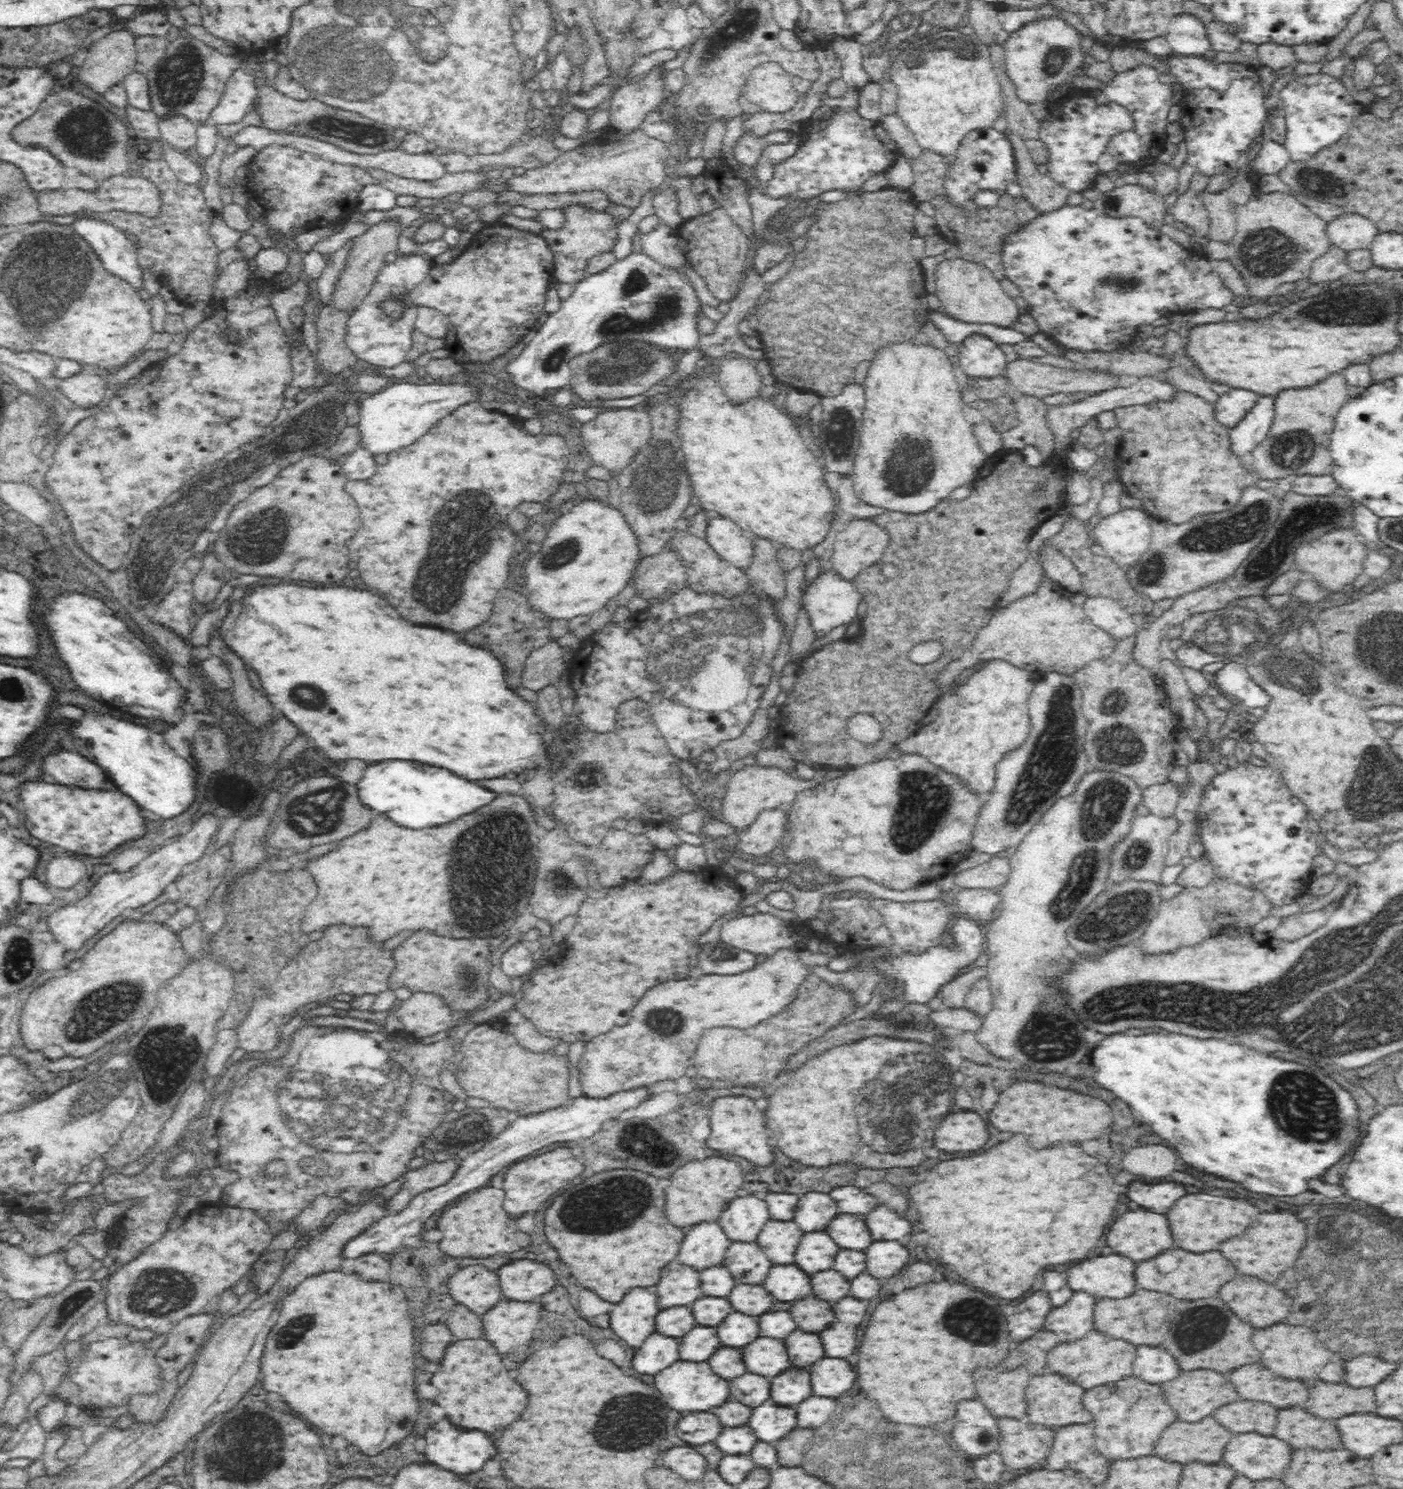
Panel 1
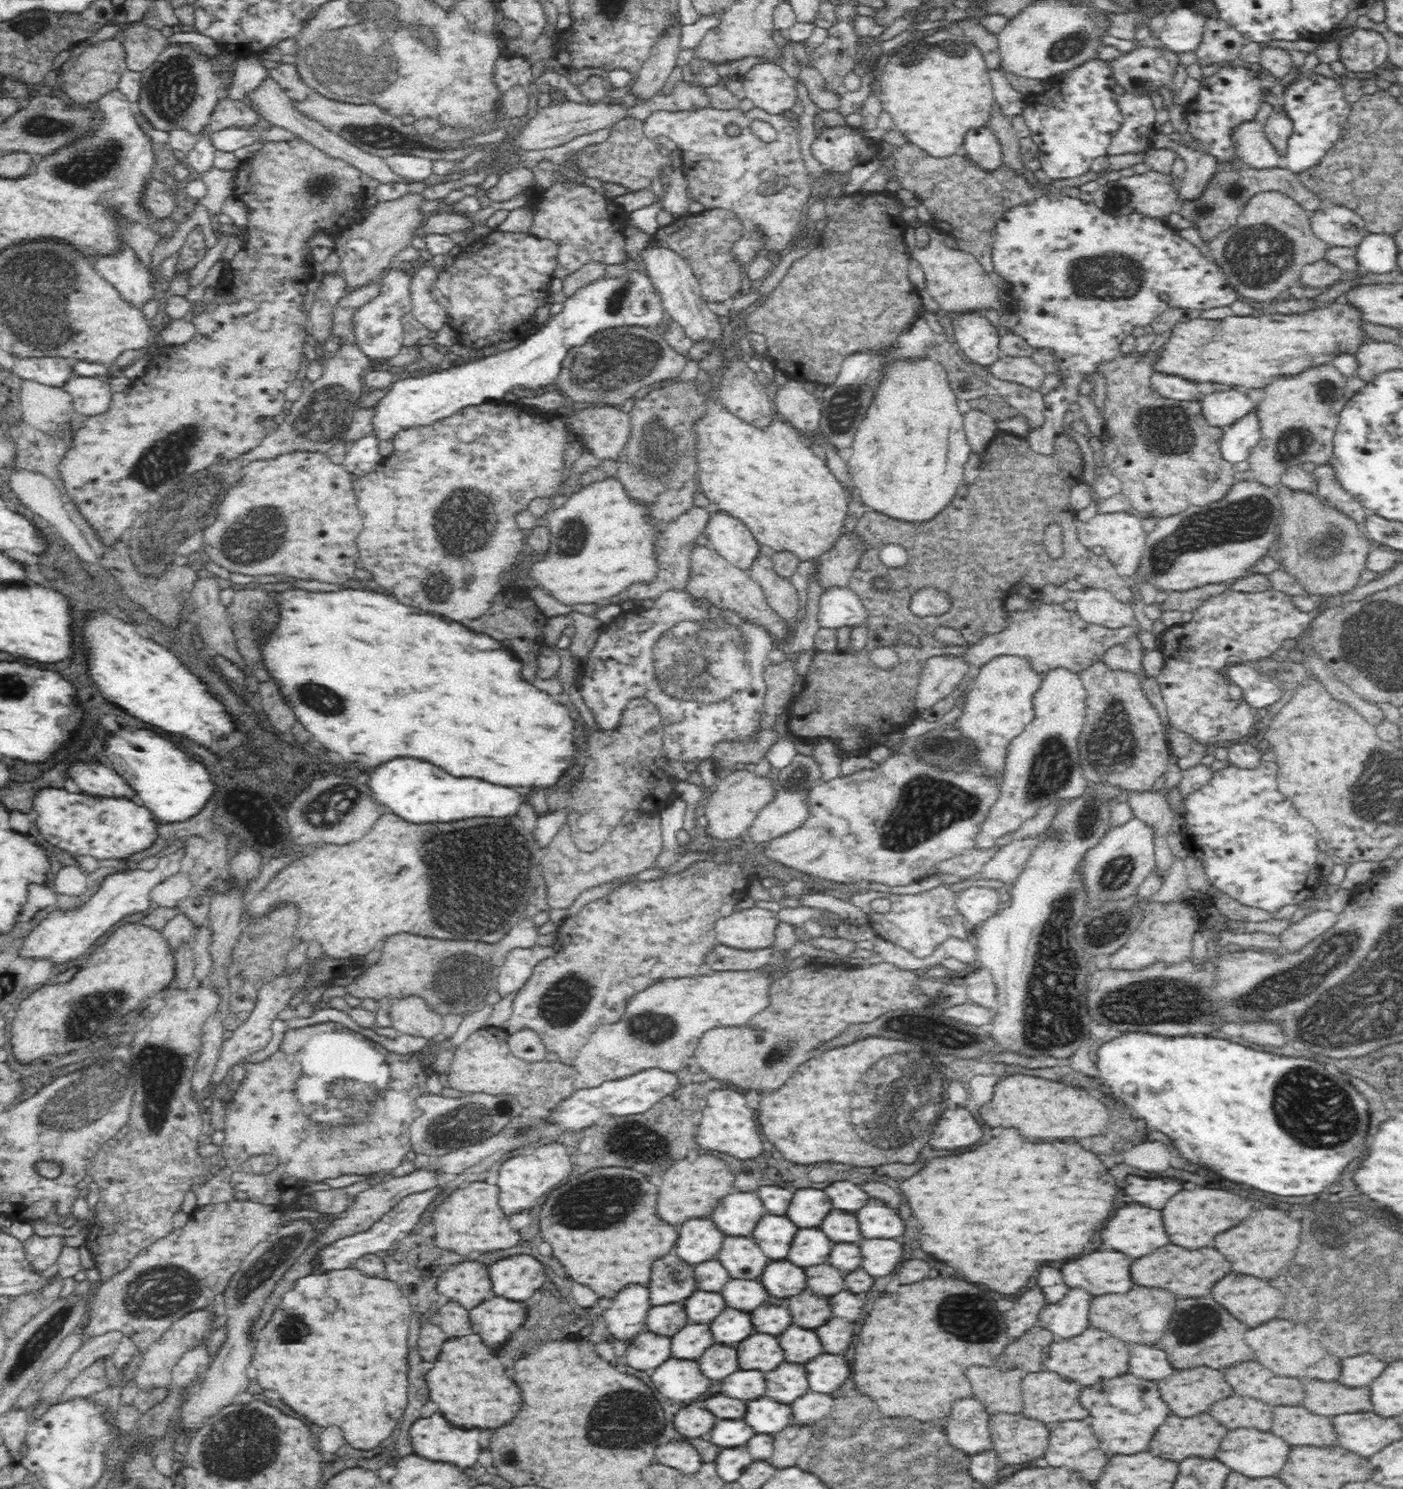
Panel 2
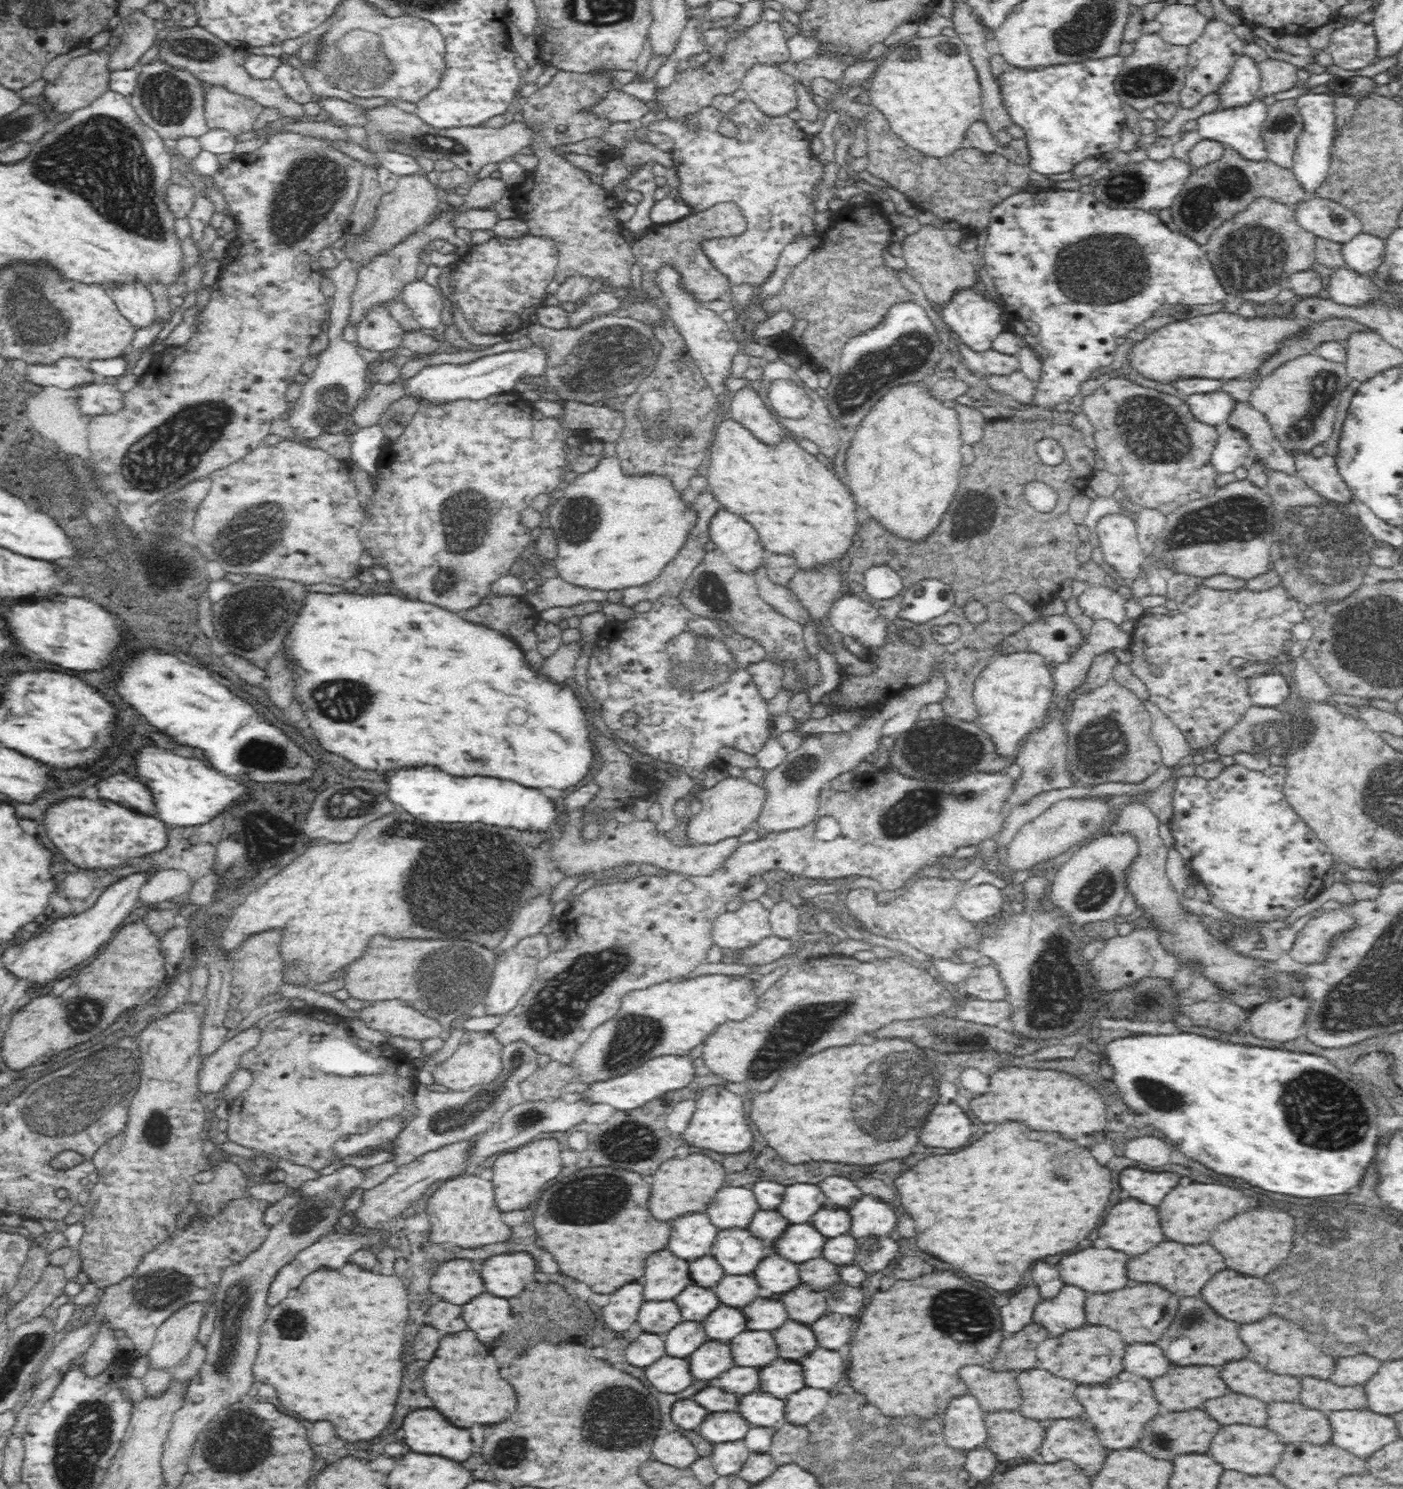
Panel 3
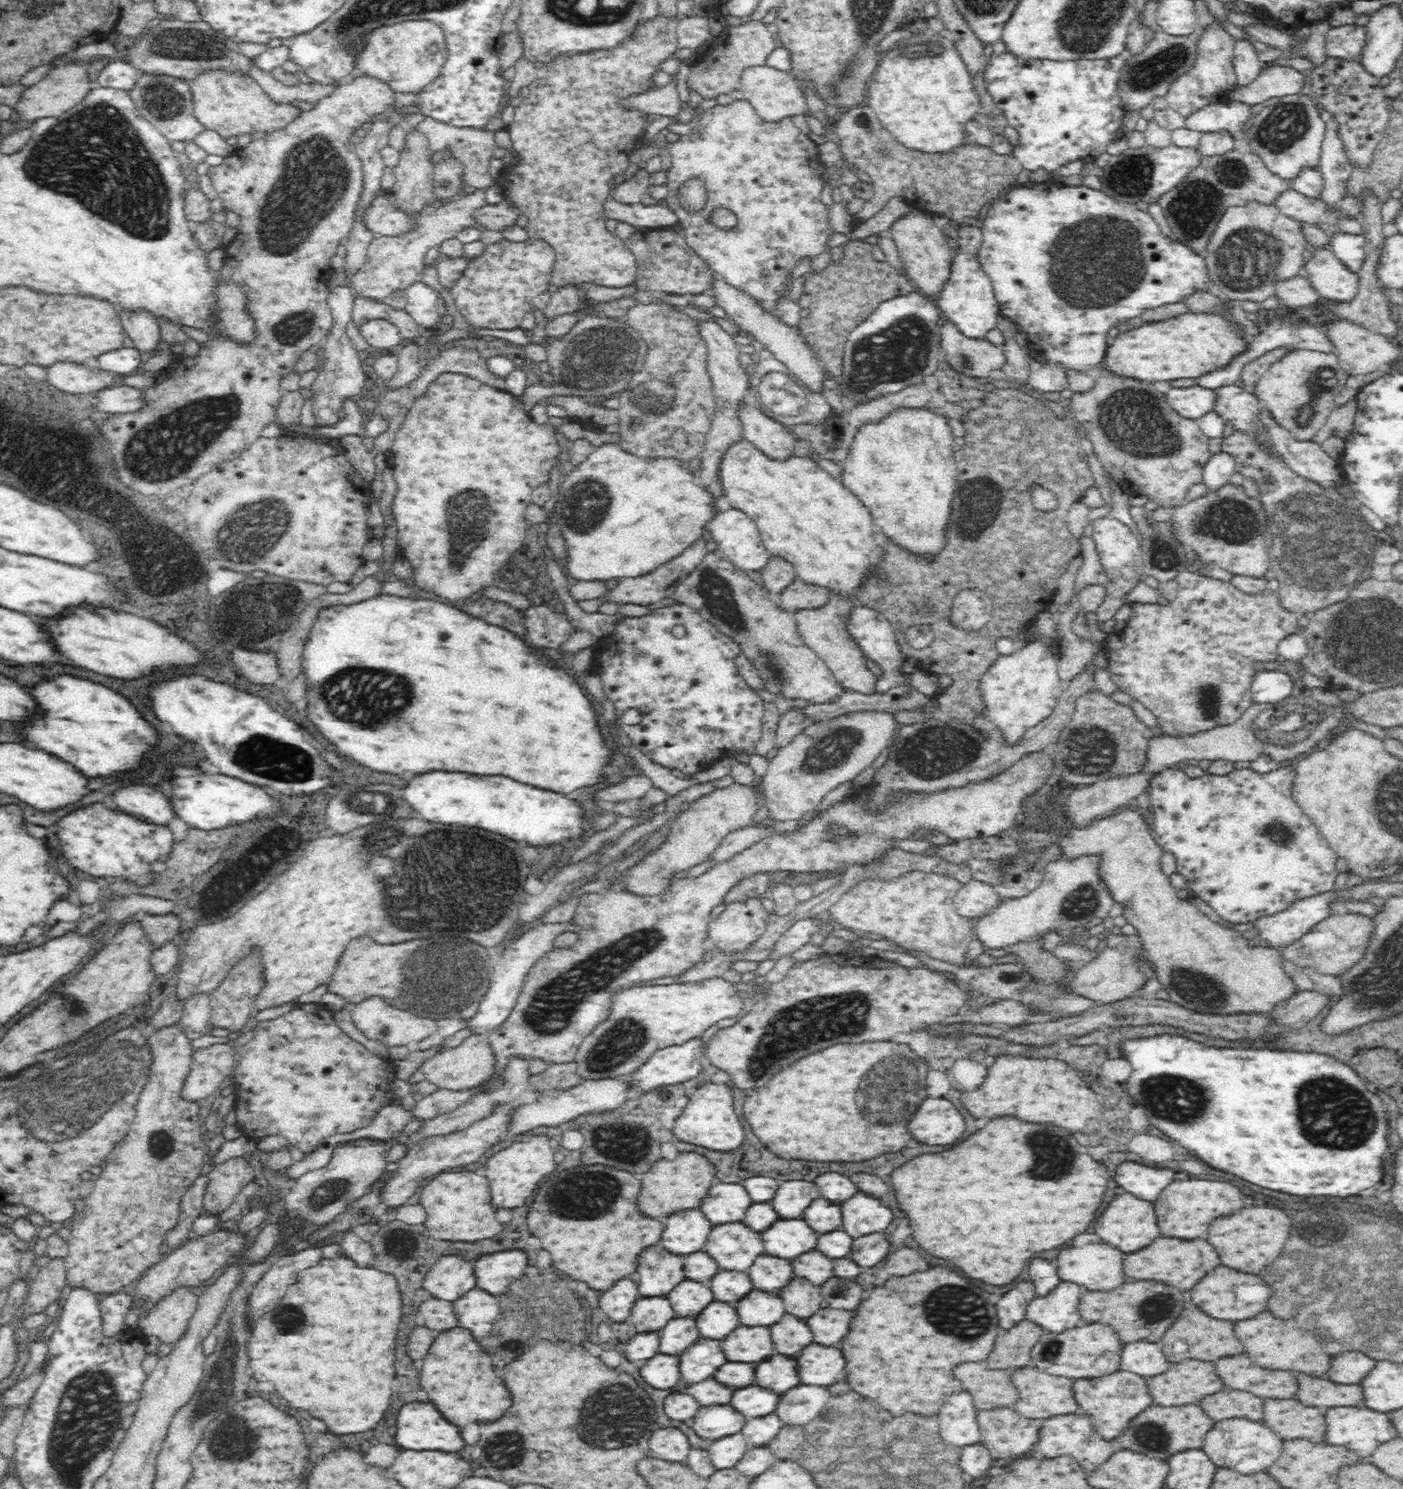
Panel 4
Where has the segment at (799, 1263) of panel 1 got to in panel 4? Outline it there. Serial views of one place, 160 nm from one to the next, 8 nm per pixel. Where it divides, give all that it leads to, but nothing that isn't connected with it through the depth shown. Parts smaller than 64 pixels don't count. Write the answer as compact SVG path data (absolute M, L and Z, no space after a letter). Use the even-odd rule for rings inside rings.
M782 1218L776 1224L772 1224L768 1231L760 1233L764 1248L767 1250L766 1254L778 1258L785 1258L789 1261L798 1258L798 1256L802 1256L806 1252L810 1252L810 1250L816 1249L819 1235L803 1219L786 1220Z

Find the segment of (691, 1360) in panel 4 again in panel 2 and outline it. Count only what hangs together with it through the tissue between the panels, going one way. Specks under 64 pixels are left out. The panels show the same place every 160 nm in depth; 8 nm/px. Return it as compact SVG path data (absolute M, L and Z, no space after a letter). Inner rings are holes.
M710 1346L696 1362L700 1371L712 1380L722 1380L738 1372L738 1354L730 1346Z

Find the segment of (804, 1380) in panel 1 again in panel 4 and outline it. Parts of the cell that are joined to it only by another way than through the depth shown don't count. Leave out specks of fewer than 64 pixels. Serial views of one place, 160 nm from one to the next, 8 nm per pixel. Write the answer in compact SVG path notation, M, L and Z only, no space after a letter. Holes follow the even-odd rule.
M780 1354L758 1364L756 1368L755 1385L760 1388L770 1388L777 1395L796 1388L800 1382L796 1362L790 1358L782 1358Z

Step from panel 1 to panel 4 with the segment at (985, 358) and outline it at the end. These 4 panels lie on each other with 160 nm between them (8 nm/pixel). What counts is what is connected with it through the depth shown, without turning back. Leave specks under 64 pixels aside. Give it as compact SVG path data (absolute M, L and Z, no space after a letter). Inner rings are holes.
M962 223L959 225L959 238L956 239L958 250L954 250L952 274L936 302L938 302L938 311L944 321L952 323L964 336L984 340L990 330L998 327L1002 307L996 299L991 280L982 270L977 256L983 240L981 229Z

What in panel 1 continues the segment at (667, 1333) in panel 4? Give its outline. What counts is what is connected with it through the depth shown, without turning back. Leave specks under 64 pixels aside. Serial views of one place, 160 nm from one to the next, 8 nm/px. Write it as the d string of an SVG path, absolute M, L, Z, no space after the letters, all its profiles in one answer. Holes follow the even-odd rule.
M698 1325L680 1340L679 1354L681 1360L688 1362L704 1362L722 1348L716 1328L704 1328Z

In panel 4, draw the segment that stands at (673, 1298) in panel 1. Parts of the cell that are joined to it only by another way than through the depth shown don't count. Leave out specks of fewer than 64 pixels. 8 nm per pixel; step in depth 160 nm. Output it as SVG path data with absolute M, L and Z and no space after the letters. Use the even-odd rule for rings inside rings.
M662 1246L646 1248L646 1252L642 1252L642 1264L638 1268L640 1296L668 1297L682 1280L687 1279L684 1271L684 1260L680 1255L674 1256L666 1252Z

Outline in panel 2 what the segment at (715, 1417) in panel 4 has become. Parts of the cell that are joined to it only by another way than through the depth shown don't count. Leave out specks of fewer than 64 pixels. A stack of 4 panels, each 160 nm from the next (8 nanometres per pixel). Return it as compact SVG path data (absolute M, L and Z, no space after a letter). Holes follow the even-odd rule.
M717 1419L707 1438L716 1446L724 1449L745 1446L754 1435L752 1427L742 1420Z

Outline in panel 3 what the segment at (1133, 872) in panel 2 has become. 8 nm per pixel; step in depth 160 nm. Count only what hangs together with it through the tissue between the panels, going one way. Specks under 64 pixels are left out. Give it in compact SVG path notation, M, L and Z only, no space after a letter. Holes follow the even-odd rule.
M1130 831L1102 834L1094 842L1076 849L1052 876L1048 899L1066 909L1078 928L1089 922L1111 919L1128 896L1128 872L1140 856L1138 837Z

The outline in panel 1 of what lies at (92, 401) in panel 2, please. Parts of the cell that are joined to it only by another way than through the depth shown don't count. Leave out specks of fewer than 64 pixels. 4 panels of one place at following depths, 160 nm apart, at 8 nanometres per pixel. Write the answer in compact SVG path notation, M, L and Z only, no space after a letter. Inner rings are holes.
M82 370L58 382L58 389L78 407L94 408L104 398L107 384L102 376Z

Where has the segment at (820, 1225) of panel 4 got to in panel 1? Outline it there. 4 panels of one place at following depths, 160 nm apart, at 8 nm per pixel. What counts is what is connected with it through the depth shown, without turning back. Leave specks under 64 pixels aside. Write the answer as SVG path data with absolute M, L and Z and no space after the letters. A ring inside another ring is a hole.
M838 1213L825 1231L840 1249L850 1248L862 1252L874 1242L866 1221L859 1215Z

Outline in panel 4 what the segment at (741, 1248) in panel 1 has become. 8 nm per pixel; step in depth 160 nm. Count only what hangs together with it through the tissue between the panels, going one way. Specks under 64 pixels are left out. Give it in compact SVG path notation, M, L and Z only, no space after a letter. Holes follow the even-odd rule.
M740 1222L714 1225L703 1250L719 1264L721 1271L744 1273L758 1256L767 1252L760 1233Z

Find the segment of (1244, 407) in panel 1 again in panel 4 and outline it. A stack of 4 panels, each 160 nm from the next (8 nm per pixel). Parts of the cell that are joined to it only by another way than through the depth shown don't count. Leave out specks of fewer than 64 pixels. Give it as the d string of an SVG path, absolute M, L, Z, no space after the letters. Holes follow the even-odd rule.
M1201 386L1171 387L1166 392L1166 399L1170 406L1189 419L1198 419L1207 416L1216 408L1218 395L1213 390Z

